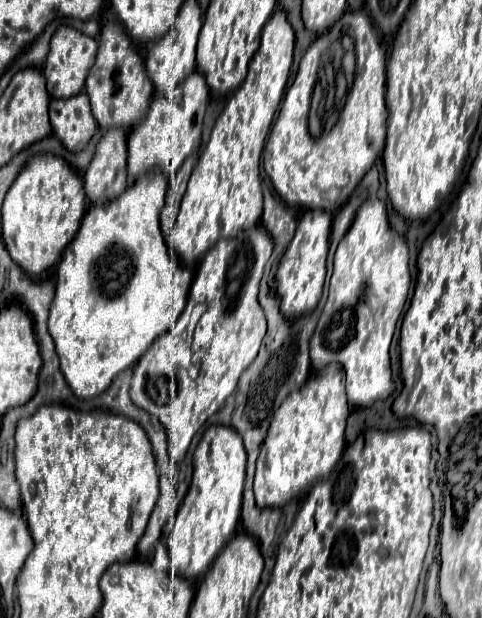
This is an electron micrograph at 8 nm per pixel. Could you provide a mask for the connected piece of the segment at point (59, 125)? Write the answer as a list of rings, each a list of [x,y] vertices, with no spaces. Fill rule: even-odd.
[[[77,94],[77,98],[51,100],[49,116],[55,136],[69,152],[81,152],[97,130],[87,94]]]

